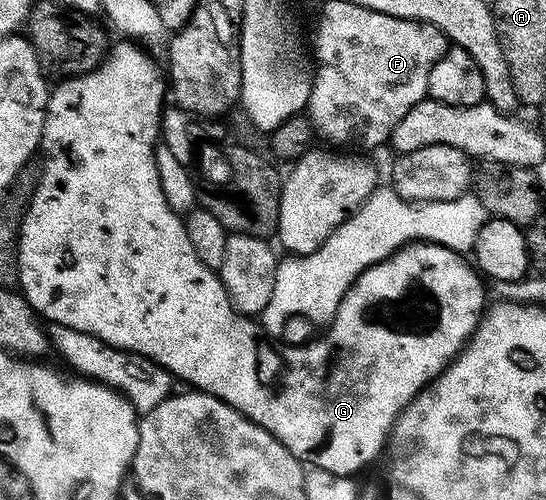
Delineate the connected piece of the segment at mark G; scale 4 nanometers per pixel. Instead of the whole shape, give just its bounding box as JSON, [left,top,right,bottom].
[18,42,485,477]

